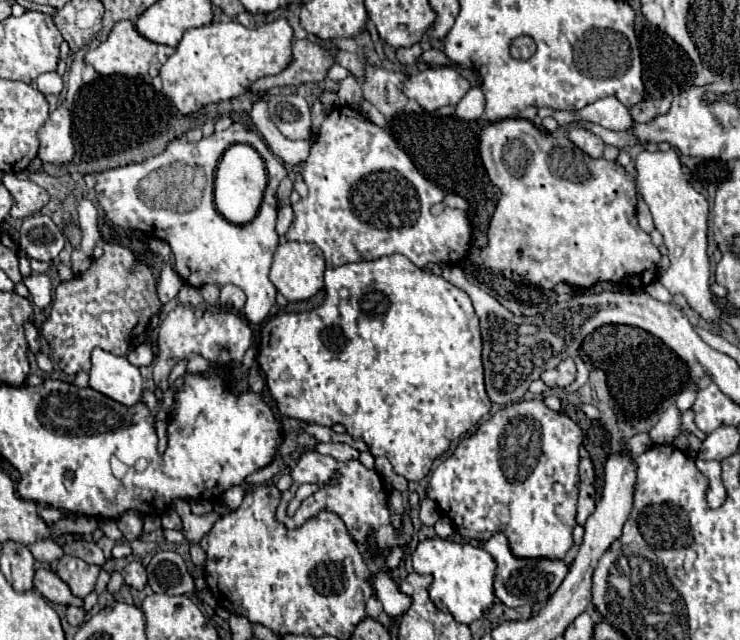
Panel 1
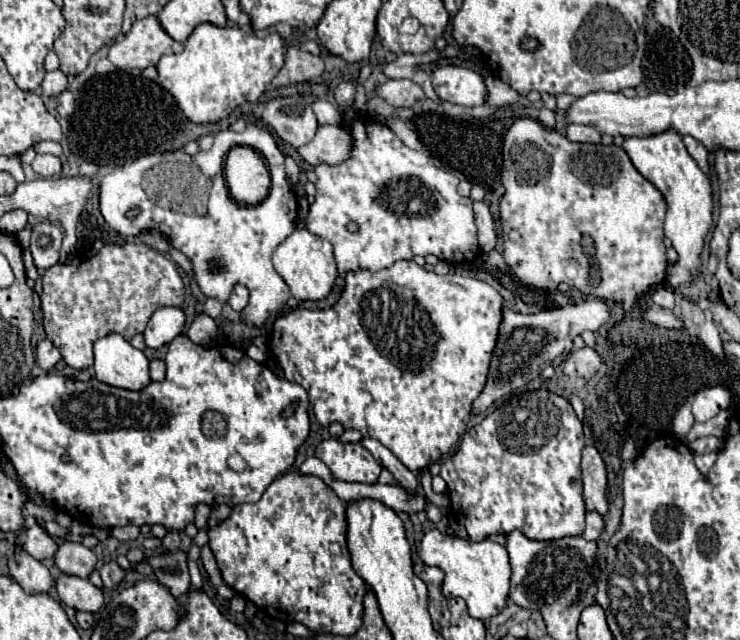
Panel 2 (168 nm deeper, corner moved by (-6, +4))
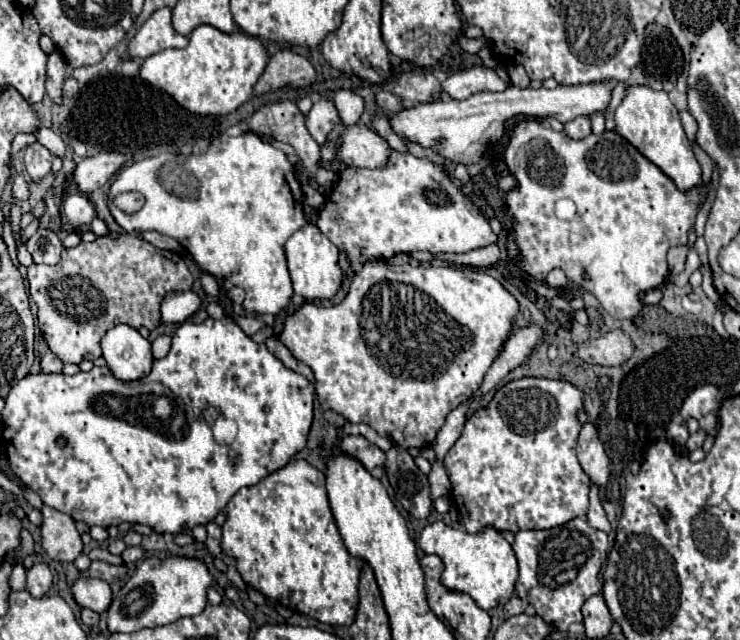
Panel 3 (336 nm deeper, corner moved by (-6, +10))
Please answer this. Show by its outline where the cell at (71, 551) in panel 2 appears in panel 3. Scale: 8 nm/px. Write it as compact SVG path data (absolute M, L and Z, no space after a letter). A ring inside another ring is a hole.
M50 506L42 508L42 516L44 516L44 524L40 530L42 530L42 544L46 554L52 560L64 564L74 562L84 550L80 534L76 532L74 526L74 518Z

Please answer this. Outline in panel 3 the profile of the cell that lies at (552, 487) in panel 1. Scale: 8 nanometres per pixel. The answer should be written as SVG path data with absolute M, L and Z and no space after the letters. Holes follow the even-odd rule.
M520 378L502 386L486 408L466 420L462 436L444 458L444 466L452 482L452 500L470 534L486 526L500 532L518 532L524 528L548 530L572 518L586 518L590 480L580 468L574 450L582 428L576 416L582 408L582 396L576 386L564 380Z

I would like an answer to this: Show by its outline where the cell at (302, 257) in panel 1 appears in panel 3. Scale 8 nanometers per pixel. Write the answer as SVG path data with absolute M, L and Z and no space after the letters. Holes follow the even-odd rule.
M306 224L300 230L296 230L284 244L284 252L296 294L304 298L332 298L338 292L342 284L338 248L314 224Z

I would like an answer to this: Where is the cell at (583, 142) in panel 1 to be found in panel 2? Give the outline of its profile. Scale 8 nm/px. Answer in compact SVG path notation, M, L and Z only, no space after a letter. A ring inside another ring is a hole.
M570 124L566 128L566 138L570 142L600 142L600 134L596 132L596 128L592 126L584 126L584 124Z

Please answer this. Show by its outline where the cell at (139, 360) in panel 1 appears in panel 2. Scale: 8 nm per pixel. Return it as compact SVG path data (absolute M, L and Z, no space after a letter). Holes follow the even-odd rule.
M178 306L158 308L144 330L146 344L150 348L160 348L164 344L170 344L178 334L184 332L184 324L186 324L186 314L182 308Z

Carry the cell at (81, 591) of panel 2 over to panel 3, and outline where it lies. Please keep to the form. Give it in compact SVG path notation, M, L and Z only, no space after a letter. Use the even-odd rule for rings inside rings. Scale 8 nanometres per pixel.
M80 576L72 584L72 596L82 608L90 608L94 612L104 612L110 606L112 590L104 580Z

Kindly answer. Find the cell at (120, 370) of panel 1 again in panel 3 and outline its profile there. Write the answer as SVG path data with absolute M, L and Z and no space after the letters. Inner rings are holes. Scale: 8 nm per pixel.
M118 324L102 338L102 356L112 370L114 378L124 382L140 380L152 370L150 342L138 334L138 330Z

